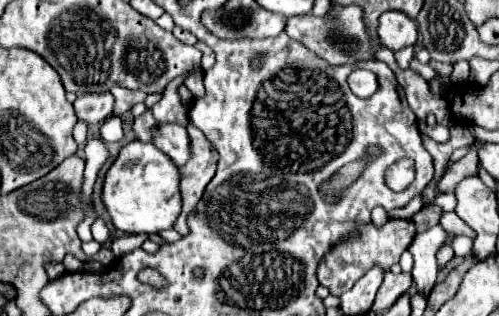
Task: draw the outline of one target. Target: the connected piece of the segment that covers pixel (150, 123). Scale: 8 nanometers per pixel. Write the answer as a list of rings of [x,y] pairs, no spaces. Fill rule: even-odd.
[[[146,110],[142,116],[134,118],[134,126],[132,126],[132,128],[134,128],[136,136],[140,136],[140,140],[148,140],[148,142],[150,142],[150,132],[152,132],[154,124],[158,124],[158,122],[154,120],[152,112]]]

